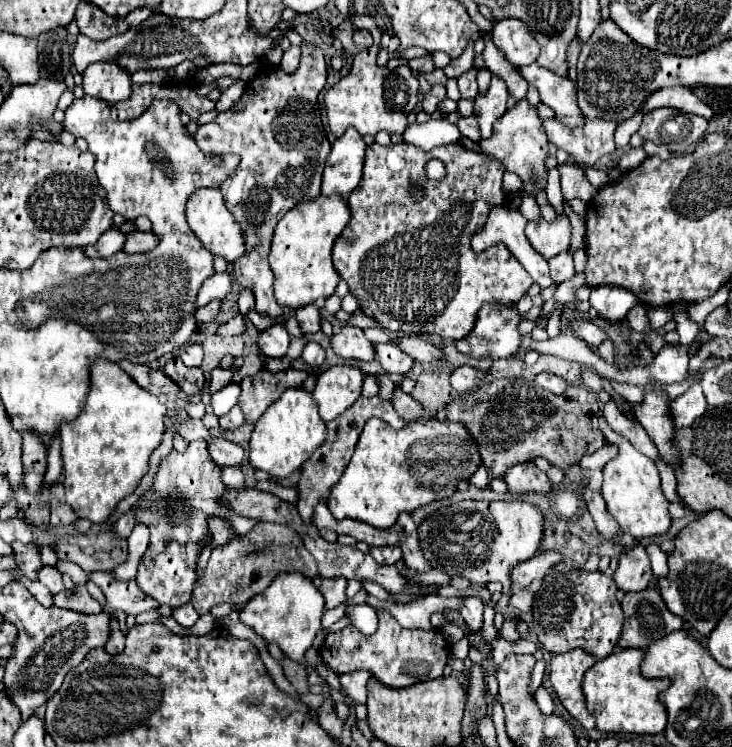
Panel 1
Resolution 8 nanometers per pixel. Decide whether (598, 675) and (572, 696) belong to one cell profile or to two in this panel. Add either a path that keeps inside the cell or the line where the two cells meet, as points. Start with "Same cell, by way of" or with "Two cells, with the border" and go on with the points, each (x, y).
Two cells, with the border (596, 662), (592, 668), (587, 670), (582, 681), (582, 691), (585, 695), (586, 707), (595, 717), (596, 727)

